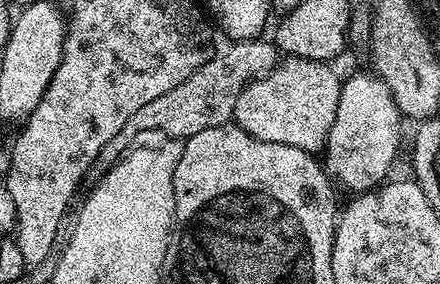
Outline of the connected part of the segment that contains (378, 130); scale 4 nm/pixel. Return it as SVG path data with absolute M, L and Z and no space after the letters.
M356 74L341 83L338 112L328 133L328 145L322 154L322 162L327 173L337 183L340 181L346 189L356 190L352 192L367 192L381 185L391 175L388 173L391 172L392 165L396 162L396 153L400 150L400 109L394 104L392 94L384 82L374 74L368 74Z

